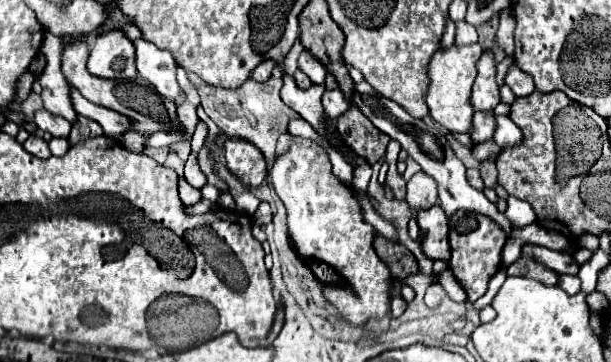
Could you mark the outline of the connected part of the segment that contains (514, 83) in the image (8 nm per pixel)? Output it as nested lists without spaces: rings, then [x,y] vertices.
[[[516,65],[510,67],[510,71],[506,75],[506,85],[510,85],[510,89],[514,91],[516,97],[526,97],[526,95],[530,95],[534,91],[532,79],[526,73],[522,73]]]

